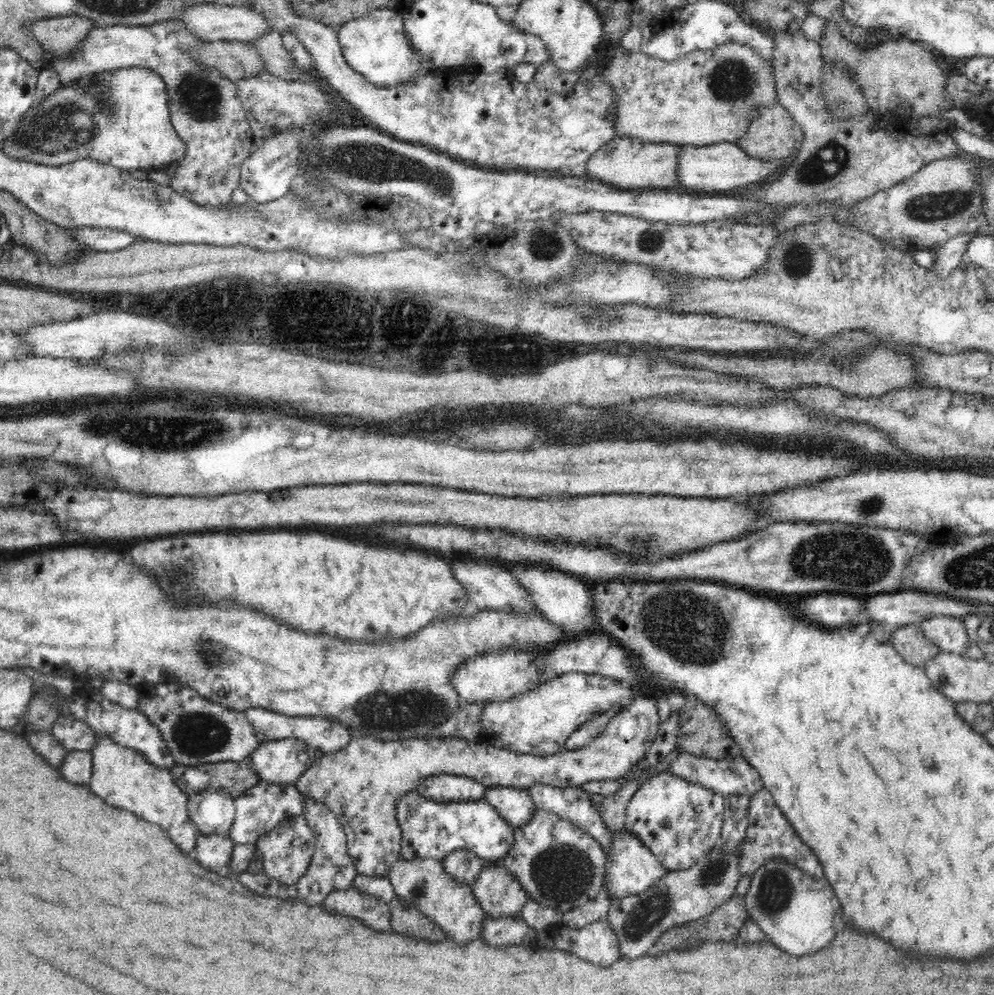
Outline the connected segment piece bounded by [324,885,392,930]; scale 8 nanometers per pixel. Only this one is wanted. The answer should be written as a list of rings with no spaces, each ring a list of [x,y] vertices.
[[[353,885],[348,890],[329,894],[324,899],[324,908],[328,908],[334,914],[358,918],[372,930],[384,930],[391,926],[392,913],[389,902],[382,902],[369,894],[364,894]]]

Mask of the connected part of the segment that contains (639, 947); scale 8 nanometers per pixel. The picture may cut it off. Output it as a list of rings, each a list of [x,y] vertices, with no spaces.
[[[715,846],[692,868],[667,871],[666,876],[652,884],[646,892],[621,899],[614,898],[607,921],[616,933],[622,956],[630,960],[644,956],[666,930],[709,915],[736,894],[736,885],[741,877],[740,853],[740,847],[734,848],[734,852],[730,854],[723,854],[719,847]]]

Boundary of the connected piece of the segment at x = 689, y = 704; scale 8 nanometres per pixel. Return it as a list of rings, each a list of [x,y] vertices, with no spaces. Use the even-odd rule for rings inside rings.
[[[694,695],[686,696],[680,710],[680,734],[676,747],[681,752],[716,760],[742,755],[738,743],[722,725],[718,713]]]

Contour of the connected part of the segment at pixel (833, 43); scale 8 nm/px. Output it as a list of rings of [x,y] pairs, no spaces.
[[[828,21],[824,30],[819,45],[826,64],[829,68],[836,63],[848,67],[848,71],[852,72],[862,87],[866,107],[872,114],[892,112],[890,116],[912,122],[927,116],[943,119],[938,116],[939,111],[955,108],[945,93],[947,77],[938,66],[938,55],[931,48],[923,46],[919,41],[912,41],[910,37],[897,36],[894,40],[862,52],[860,44],[848,41],[833,21]]]

